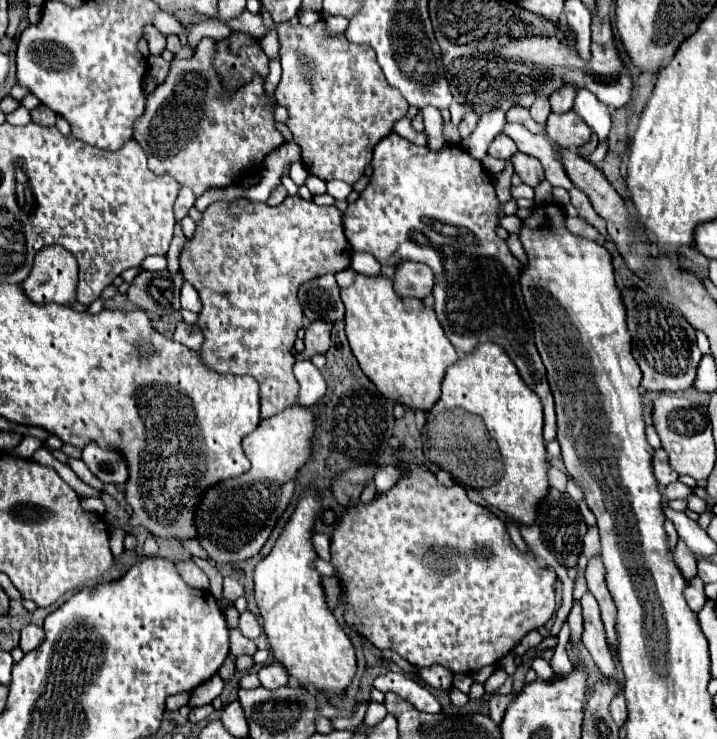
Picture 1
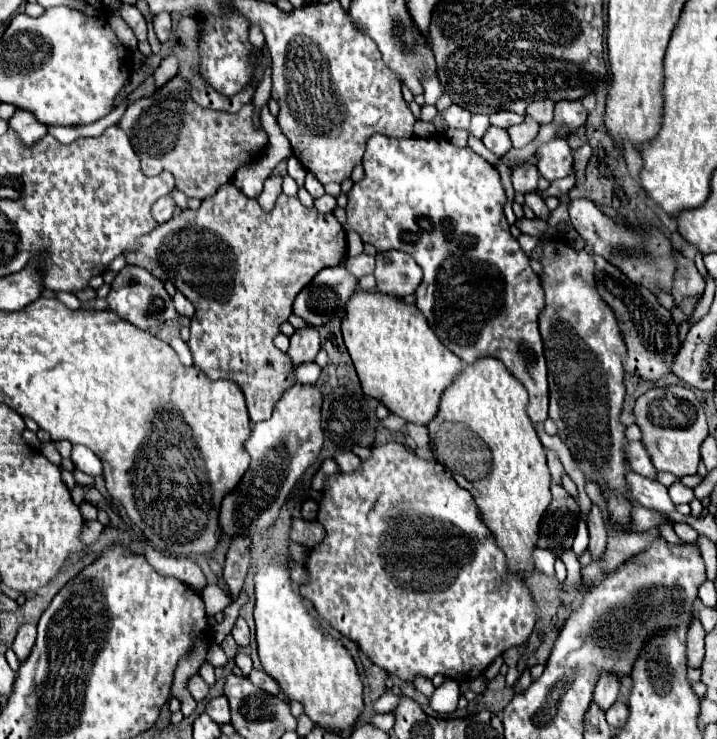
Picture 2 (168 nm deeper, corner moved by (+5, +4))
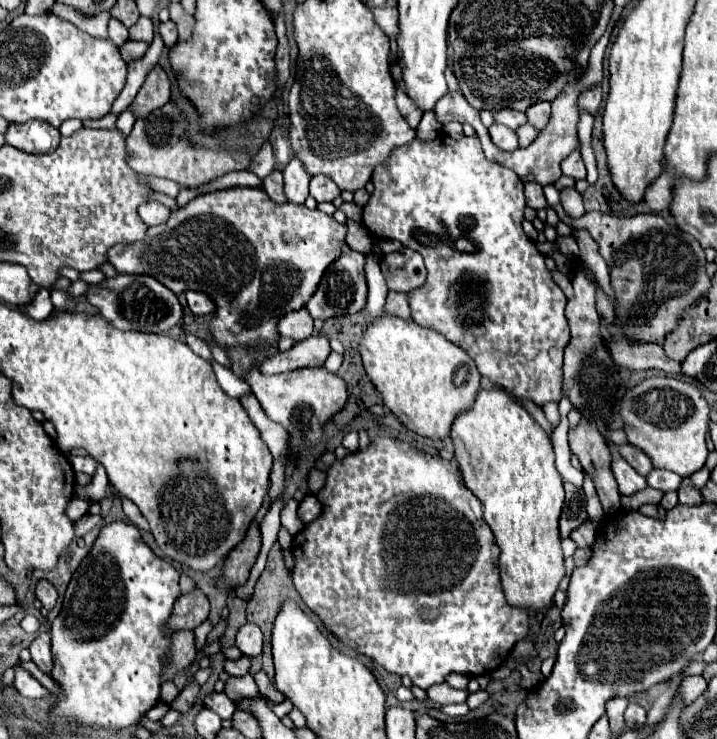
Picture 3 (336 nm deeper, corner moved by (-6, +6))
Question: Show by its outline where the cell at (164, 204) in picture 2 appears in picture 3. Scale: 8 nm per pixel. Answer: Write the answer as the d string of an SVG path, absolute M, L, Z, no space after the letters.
M145 202L139 206L139 218L143 220L143 224L147 226L155 226L161 224L163 220L167 220L171 214L171 210L159 202Z

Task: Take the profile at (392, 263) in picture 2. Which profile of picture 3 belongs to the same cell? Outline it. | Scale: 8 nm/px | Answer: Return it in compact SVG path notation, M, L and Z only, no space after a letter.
M401 248L397 252L385 254L379 264L381 264L383 278L387 282L387 288L395 292L415 290L423 286L425 276L427 276L421 254L409 248Z

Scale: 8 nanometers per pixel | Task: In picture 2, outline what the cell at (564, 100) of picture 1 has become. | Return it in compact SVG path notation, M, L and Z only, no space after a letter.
M536 100L528 106L526 114L532 116L534 120L538 120L540 124L548 124L548 122L552 122L552 110L554 110L552 100Z

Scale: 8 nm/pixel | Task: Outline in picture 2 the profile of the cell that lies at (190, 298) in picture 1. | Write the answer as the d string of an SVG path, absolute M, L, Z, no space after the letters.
M176 292L176 296L174 296L174 306L176 306L178 314L188 316L188 318L192 318L192 314L196 312L194 306L192 306L192 302L188 298L184 298L184 294L180 294L180 292Z

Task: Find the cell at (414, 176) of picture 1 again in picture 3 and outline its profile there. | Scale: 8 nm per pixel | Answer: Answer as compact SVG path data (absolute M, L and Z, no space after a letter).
M439 134L433 142L417 142L413 140L411 144L399 146L393 150L393 154L389 156L389 160L381 166L375 168L371 182L375 184L375 192L371 194L367 206L363 208L363 224L367 226L367 230L379 238L389 238L389 240L397 240L403 246L419 252L425 260L427 266L427 280L421 288L415 288L415 292L409 292L409 306L411 306L411 318L425 326L425 328L433 328L435 332L443 334L449 342L453 342L455 346L463 348L475 362L477 370L481 372L481 376L489 378L493 384L497 384L499 388L505 388L509 394L523 398L523 400L531 400L539 406L551 402L551 400L561 400L563 392L561 392L561 384L563 384L563 348L567 346L569 340L569 326L567 326L567 318L565 318L565 294L561 292L561 288L555 284L551 272L545 266L545 256L537 250L537 246L525 236L523 232L523 210L525 210L525 196L523 196L523 182L521 178L509 170L503 168L495 162L489 162L483 156L481 150L481 142L477 136L467 138L463 136L461 140L453 140L447 134Z

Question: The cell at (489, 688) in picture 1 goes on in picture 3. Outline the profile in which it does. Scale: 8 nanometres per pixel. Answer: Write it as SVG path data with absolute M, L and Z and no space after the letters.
M435 684L427 690L427 698L437 702L437 704L459 704L459 702L465 702L469 696L467 690L455 690L451 688L449 684Z

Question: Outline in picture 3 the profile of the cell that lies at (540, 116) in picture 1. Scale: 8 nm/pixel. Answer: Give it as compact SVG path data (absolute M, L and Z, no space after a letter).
M525 124L523 128L517 128L515 132L519 136L519 146L529 146L537 138L537 134L539 134L539 130L533 128L531 124Z

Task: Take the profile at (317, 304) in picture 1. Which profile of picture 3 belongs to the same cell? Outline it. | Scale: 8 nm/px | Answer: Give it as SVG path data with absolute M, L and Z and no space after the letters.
M343 244L341 256L327 268L315 294L307 302L309 314L313 318L327 320L333 316L351 316L351 314L361 312L365 308L365 302L367 302L367 282L365 282L363 266L365 266L365 256L357 250L351 250L347 244Z

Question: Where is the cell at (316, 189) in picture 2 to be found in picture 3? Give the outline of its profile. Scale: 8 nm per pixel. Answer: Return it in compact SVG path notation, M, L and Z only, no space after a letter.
M319 174L319 176L311 178L311 182L309 182L309 194L317 202L333 202L337 196L341 196L341 190L339 190L339 186L331 178Z

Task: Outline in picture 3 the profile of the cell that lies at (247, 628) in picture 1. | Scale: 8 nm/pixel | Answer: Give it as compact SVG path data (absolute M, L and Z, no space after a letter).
M255 624L241 626L237 632L237 638L235 638L235 646L247 656L259 656L263 650L263 634L261 634L259 626L255 626Z

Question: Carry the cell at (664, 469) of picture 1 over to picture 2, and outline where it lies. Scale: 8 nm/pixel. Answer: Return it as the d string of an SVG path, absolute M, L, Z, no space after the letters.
M630 442L626 446L626 456L630 460L630 468L646 478L656 478L656 468L648 458L648 450L644 450L642 442Z

